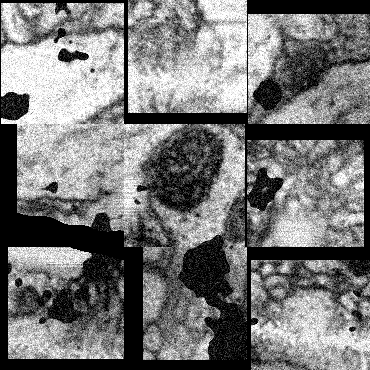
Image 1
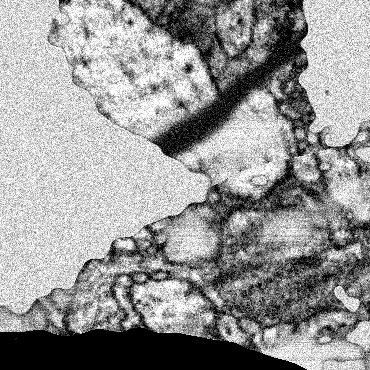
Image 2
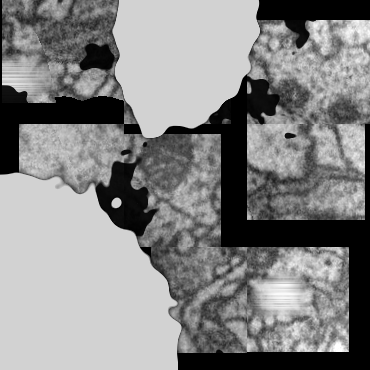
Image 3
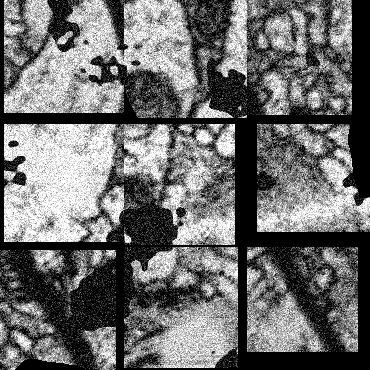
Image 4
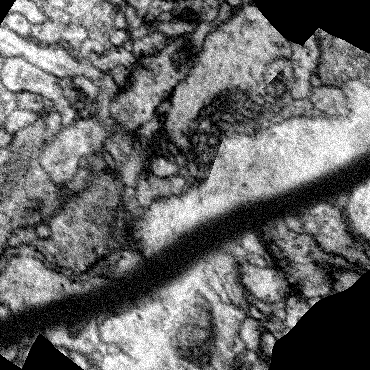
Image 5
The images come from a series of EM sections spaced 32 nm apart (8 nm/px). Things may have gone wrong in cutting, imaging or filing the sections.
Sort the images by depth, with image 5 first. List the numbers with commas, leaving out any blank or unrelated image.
5, 3, 1, 4, 2

